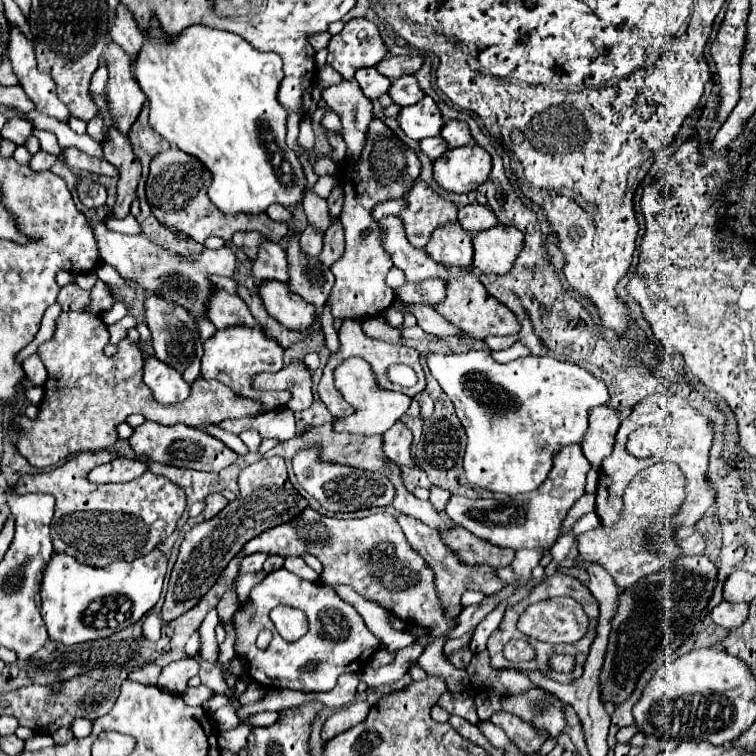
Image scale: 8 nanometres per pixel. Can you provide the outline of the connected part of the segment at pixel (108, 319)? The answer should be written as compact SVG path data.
M114 303L114 307L112 307L110 311L100 313L100 319L102 319L106 325L112 325L112 323L118 323L124 315L128 315L126 305L122 305L122 303Z

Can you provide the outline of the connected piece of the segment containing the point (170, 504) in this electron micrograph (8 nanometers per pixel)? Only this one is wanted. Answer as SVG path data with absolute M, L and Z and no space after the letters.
M101 450L98 453L82 453L68 463L36 475L22 475L14 487L16 493L50 493L56 497L56 513L52 519L52 543L54 553L66 553L72 555L76 561L92 565L92 567L106 567L114 561L134 561L146 553L150 553L160 541L168 539L170 533L176 529L178 519L182 517L186 509L186 495L184 491L168 481L162 475L152 475L152 471L146 471L142 481L128 481L128 483L108 483L108 485L96 485L88 481L90 469L109 462L117 457L110 450Z

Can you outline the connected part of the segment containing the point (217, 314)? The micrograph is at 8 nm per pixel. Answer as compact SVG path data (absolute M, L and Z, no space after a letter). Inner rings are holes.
M212 285L208 305L206 305L206 317L218 327L232 327L232 325L248 325L248 327L258 327L256 319L250 315L246 303L220 289L218 285Z

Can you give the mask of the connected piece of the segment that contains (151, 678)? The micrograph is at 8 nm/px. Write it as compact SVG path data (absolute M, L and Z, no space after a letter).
M152 663L152 665L144 665L140 669L132 669L128 673L128 679L130 681L140 681L140 683L146 683L146 685L156 685L158 675L160 675L160 667L156 667Z

